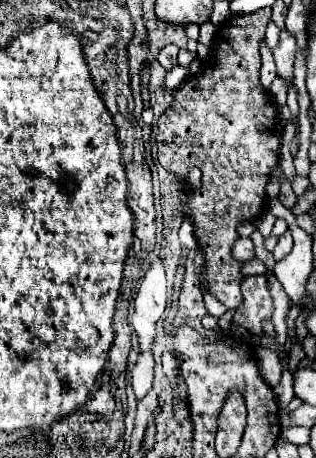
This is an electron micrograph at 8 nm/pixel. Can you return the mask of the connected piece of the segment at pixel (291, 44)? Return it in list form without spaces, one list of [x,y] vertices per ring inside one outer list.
[[[282,29],[278,47],[274,49],[274,63],[276,63],[276,69],[278,69],[278,77],[286,83],[286,87],[292,83],[294,53],[296,53],[296,41],[286,29]]]

